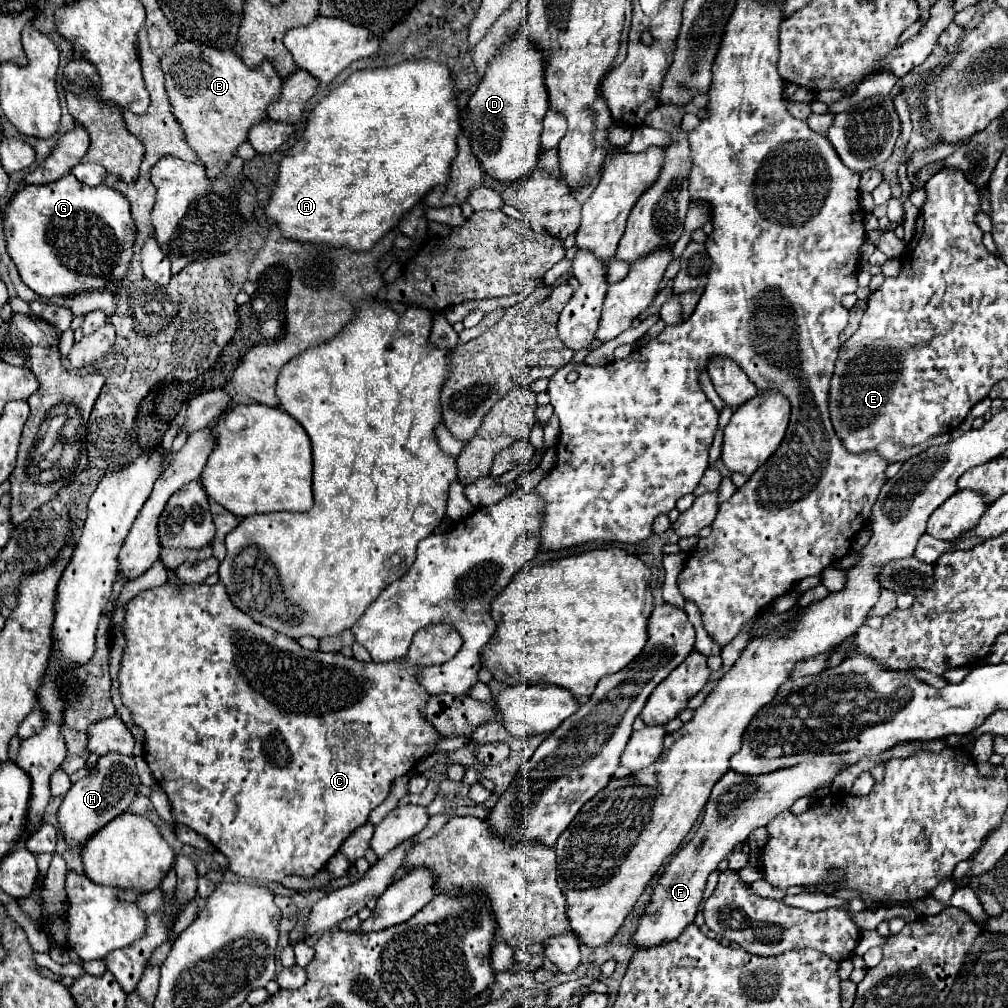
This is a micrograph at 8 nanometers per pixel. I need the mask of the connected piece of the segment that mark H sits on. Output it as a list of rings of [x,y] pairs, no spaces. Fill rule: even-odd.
[[[106,754],[98,760],[94,766],[92,774],[78,780],[68,792],[66,798],[62,800],[58,808],[58,826],[60,832],[66,838],[66,844],[72,852],[80,852],[84,848],[84,842],[88,836],[96,834],[106,826],[110,820],[114,820],[118,814],[126,812],[130,802],[138,794],[138,772],[132,756],[122,756],[122,754]]]

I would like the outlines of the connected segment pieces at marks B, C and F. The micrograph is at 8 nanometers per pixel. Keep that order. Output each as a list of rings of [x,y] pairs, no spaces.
[[[180,38],[176,46],[168,48],[166,56],[162,58],[162,70],[166,76],[164,86],[172,104],[172,114],[180,124],[188,146],[198,154],[200,162],[204,164],[208,178],[216,178],[220,170],[226,168],[226,160],[230,160],[236,154],[236,148],[248,140],[246,136],[250,126],[258,124],[264,118],[266,106],[278,98],[282,86],[282,78],[276,74],[270,62],[248,68],[232,48],[216,50],[212,46],[200,46],[200,42],[186,42],[186,38]]]
[[[218,582],[214,586],[208,584],[190,584],[176,586],[164,584],[158,588],[150,588],[134,596],[124,608],[122,634],[126,638],[124,656],[120,662],[118,682],[120,696],[124,706],[128,706],[132,720],[144,732],[144,760],[150,766],[156,782],[166,792],[172,818],[176,824],[186,824],[194,832],[206,836],[218,852],[228,858],[228,870],[250,878],[254,882],[280,882],[282,878],[296,874],[302,878],[314,878],[326,862],[340,850],[342,842],[362,824],[368,822],[370,812],[384,802],[390,792],[392,782],[398,776],[408,774],[414,764],[434,750],[434,744],[442,738],[434,726],[420,716],[422,706],[428,700],[428,692],[416,682],[414,666],[432,666],[444,664],[450,660],[462,646],[462,638],[458,630],[446,624],[426,626],[418,630],[408,656],[404,662],[388,662],[388,664],[364,664],[354,658],[346,658],[340,652],[312,652],[302,648],[294,638],[288,638],[268,626],[256,624],[248,614],[232,604],[224,584]]]
[[[816,754],[808,762],[792,768],[782,768],[762,776],[744,776],[726,772],[714,786],[702,816],[696,822],[694,836],[686,842],[676,856],[666,864],[662,876],[652,884],[652,896],[640,916],[638,928],[630,942],[636,948],[652,948],[676,940],[686,926],[690,926],[704,900],[704,888],[712,870],[736,848],[742,846],[754,828],[766,826],[780,812],[788,810],[800,796],[816,792],[820,786],[830,784],[842,766],[836,754]]]

